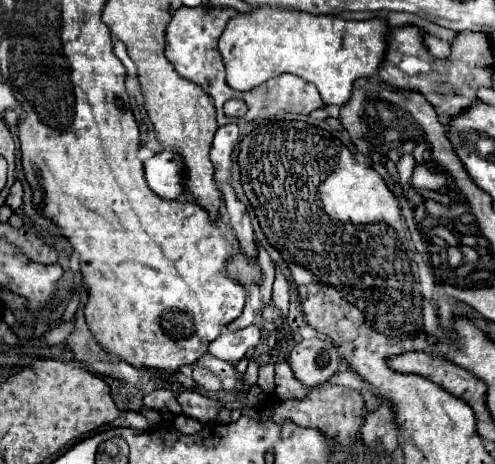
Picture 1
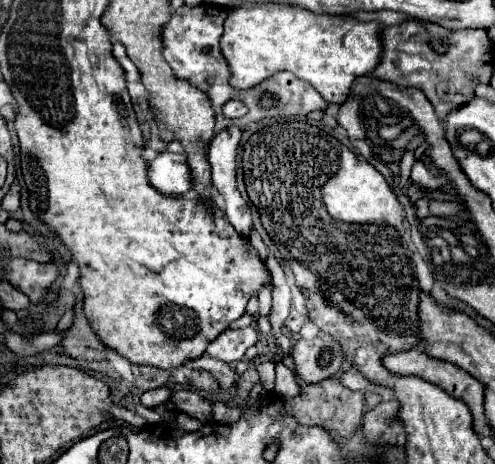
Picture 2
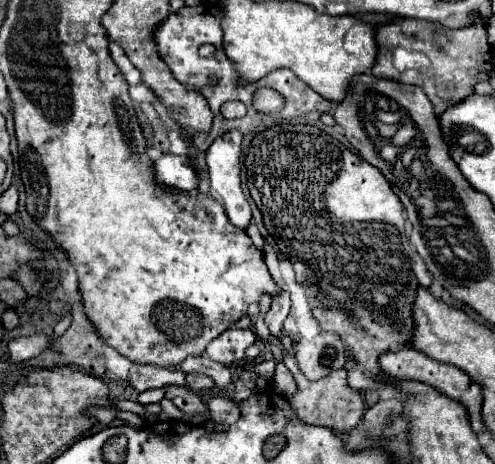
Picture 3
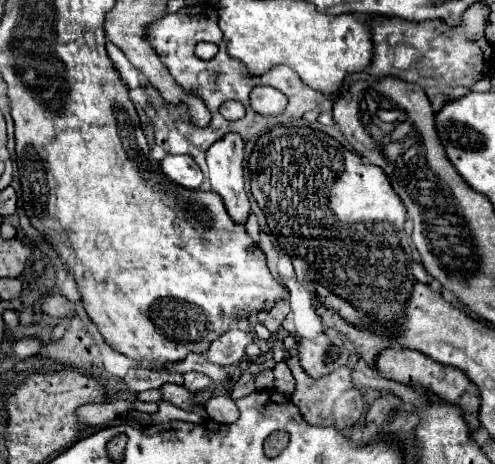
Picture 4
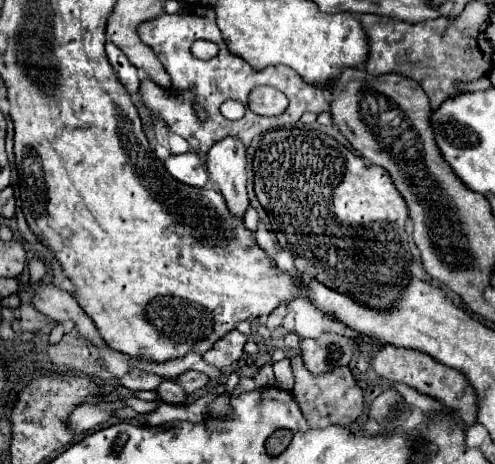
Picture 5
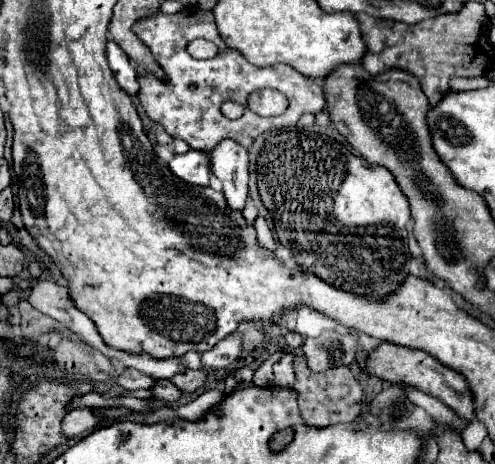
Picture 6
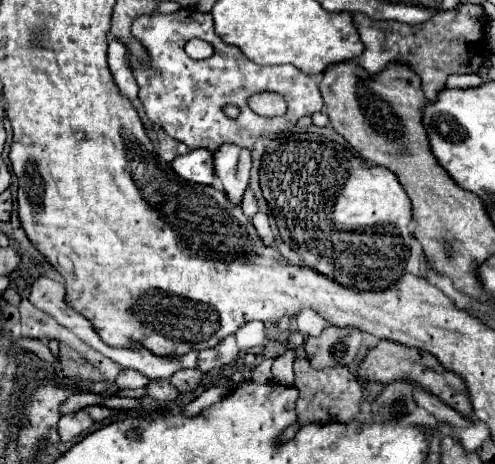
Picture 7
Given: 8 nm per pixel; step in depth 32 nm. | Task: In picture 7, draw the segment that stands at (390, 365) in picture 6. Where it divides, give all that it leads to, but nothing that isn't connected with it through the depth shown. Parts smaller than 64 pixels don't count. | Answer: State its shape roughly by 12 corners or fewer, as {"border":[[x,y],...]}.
{"border":[[382,340],[358,368],[378,382],[418,384],[464,418],[464,380],[432,354]]}

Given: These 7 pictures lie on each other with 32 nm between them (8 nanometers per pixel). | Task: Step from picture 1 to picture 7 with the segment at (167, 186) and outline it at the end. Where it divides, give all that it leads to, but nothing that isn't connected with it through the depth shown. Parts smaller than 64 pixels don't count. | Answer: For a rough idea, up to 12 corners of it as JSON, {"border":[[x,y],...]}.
{"border":[[190,150],[172,170],[194,184],[214,178],[212,152]]}

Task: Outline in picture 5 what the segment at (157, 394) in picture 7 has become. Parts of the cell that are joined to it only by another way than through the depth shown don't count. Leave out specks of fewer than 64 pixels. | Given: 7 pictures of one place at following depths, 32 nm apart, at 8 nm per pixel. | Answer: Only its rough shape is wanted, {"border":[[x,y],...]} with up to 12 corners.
{"border":[[164,380],[158,386],[160,400],[188,404],[188,394],[176,382]]}

